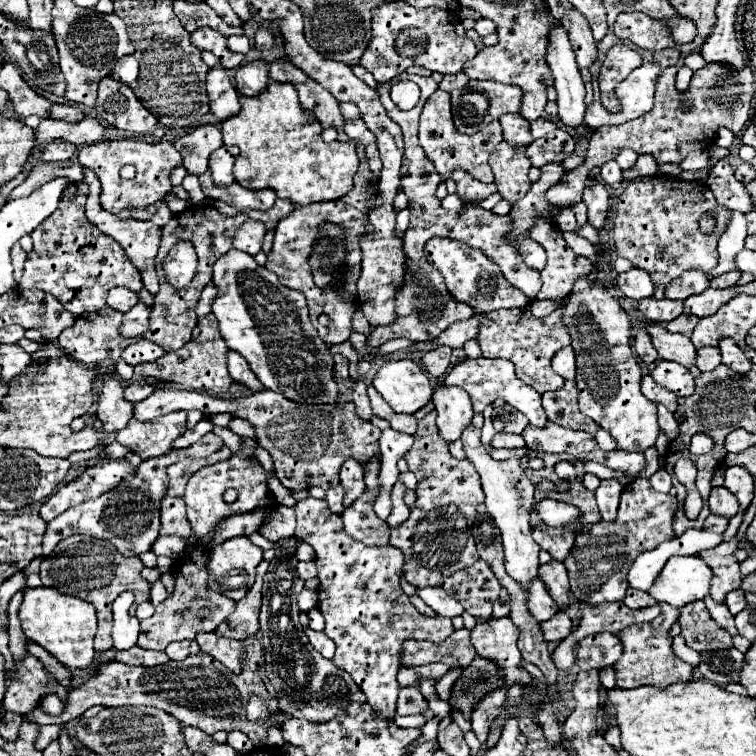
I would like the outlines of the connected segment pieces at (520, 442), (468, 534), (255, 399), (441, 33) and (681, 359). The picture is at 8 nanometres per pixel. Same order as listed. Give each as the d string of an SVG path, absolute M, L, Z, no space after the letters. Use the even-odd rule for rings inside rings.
M499 432L499 434L495 434L491 446L493 448L523 448L525 440L523 440L523 436L517 436L517 434Z
M435 412L417 422L415 444L403 458L417 476L417 502L411 508L411 516L397 528L391 528L389 544L403 552L403 574L411 586L441 586L453 572L479 560L473 538L477 506L485 502L479 474L469 460L457 460L449 454L445 440L437 432Z
M157 390L149 398L133 404L133 418L147 422L165 416L175 410L199 408L205 414L231 412L237 418L249 420L257 430L257 442L271 454L275 464L275 474L281 484L289 490L307 490L311 486L321 486L323 490L333 488L339 482L339 468L347 458L355 458L365 464L373 454L379 452L381 430L369 420L361 420L353 408L353 402L345 404L297 404L285 396L263 390L249 398L227 400L221 396L207 396L195 390Z
M385 2L373 10L371 42L361 56L361 66L365 66L375 76L375 80L383 84L405 72L411 64L423 66L431 72L457 74L463 70L465 62L475 56L477 46L467 38L461 20L453 12L439 8L417 10L407 2Z
M649 326L647 330L651 334L655 350L659 352L659 358L673 360L673 362L679 362L683 366L693 366L695 364L697 350L687 336L671 334L661 326Z

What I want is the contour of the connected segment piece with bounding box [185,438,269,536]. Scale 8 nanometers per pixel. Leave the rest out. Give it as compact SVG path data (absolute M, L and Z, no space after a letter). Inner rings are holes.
M245 438L243 440L243 450L239 454L233 454L229 460L225 462L217 462L213 466L205 466L201 470L197 470L191 480L187 482L185 488L185 504L187 504L187 518L195 530L197 536L205 536L219 520L233 516L233 514L241 514L241 512L249 512L257 506L263 504L265 496L269 494L267 488L267 474L259 464L251 464L247 458L253 456L253 448L257 446L255 440ZM227 488L235 488L239 492L239 498L233 504L225 504L223 502L223 492Z

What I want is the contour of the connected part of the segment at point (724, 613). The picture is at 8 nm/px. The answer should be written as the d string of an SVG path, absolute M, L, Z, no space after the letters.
M711 596L705 598L705 604L707 604L707 610L711 614L711 618L723 628L727 630L731 636L737 634L737 628L735 628L735 622L733 622L733 614L729 612L729 608L725 604L719 604L719 602L713 602Z

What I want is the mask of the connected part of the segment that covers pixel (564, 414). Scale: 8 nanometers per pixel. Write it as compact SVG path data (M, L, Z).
M573 380L565 382L565 386L561 390L545 392L543 408L545 408L545 414L549 416L549 420L563 428L583 430L589 434L597 432L597 422L593 422L591 418L583 416L577 410L577 386Z

